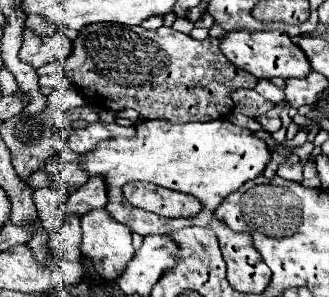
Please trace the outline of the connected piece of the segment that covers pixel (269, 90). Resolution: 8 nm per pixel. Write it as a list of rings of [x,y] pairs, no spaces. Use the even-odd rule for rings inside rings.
[[[260,80],[258,86],[256,86],[256,92],[262,94],[266,100],[270,100],[270,102],[274,102],[274,104],[284,102],[284,92],[282,92],[282,88],[274,86],[270,80]]]

